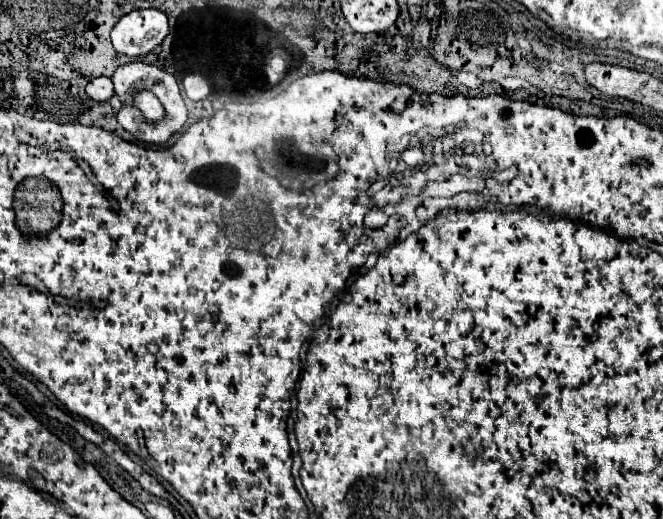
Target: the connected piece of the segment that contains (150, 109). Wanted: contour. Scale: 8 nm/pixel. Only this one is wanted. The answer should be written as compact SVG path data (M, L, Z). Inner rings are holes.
M138 90L138 92L134 92L132 106L136 110L140 110L146 120L156 122L156 120L162 120L164 118L164 108L162 108L160 100L150 90Z

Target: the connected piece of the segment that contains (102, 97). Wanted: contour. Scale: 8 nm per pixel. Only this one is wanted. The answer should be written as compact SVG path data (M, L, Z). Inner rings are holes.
M98 76L98 78L90 80L90 84L86 86L86 94L88 94L92 100L106 102L106 100L114 94L112 80L110 80L110 78L106 78L106 76Z

